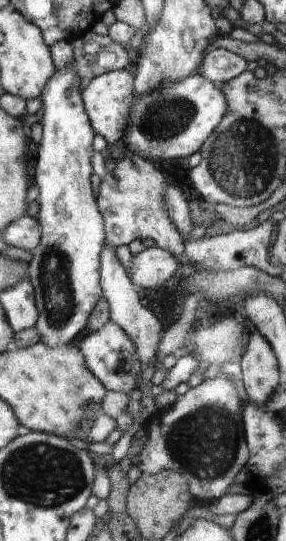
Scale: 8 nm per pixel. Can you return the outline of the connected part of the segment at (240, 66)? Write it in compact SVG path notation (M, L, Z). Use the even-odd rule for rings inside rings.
M223 48L211 49L203 61L201 74L216 85L229 83L247 69L248 61L240 55Z

